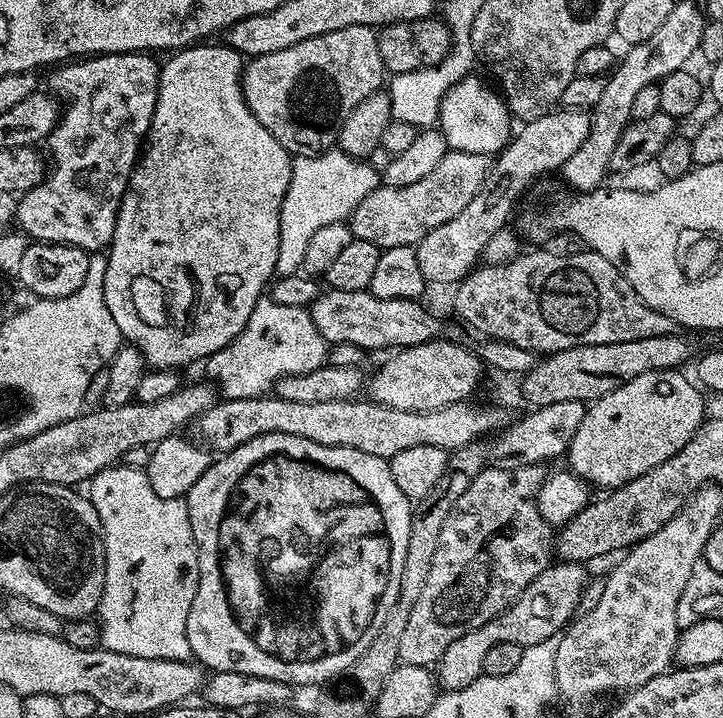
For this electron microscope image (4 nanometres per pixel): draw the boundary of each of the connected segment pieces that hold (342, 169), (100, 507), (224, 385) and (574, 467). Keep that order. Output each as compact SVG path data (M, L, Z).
M333 146L326 152L319 152L316 156L298 156L293 159L290 186L282 198L282 214L278 226L278 262L276 276L295 276L303 269L306 258L306 246L315 232L322 226L330 226L330 222L347 221L352 212L375 188L381 187L382 176L368 164L367 159L357 158L340 151Z
M103 468L92 477L87 488L88 501L94 510L98 510L104 535L106 582L98 613L101 645L118 654L134 654L134 658L192 660L190 642L186 638L186 618L190 614L190 606L194 606L194 594L198 594L200 575L187 499L158 498L143 468Z
M262 298L239 334L207 357L207 379L225 400L267 396L282 378L310 374L310 370L324 367L329 347L328 341L318 334L309 309L281 306L270 298Z
M677 369L647 371L602 399L593 401L585 409L582 423L568 447L566 461L569 462L569 469L589 485L604 488L600 490L611 490L620 488L673 457L693 437L706 416L699 387L684 374Z

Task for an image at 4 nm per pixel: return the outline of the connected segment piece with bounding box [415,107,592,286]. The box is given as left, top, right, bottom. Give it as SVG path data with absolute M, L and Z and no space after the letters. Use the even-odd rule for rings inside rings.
M566 107L547 112L542 118L521 123L508 147L491 161L478 194L470 198L470 206L466 206L462 214L454 214L450 222L434 226L434 230L430 230L430 234L426 234L426 238L415 245L418 266L425 281L429 285L459 284L477 267L486 250L486 242L490 242L498 230L509 227L508 219L516 208L516 199L539 176L547 172L559 173L568 159L577 152L578 146L586 142L586 134L590 134L591 125L592 117L585 109Z

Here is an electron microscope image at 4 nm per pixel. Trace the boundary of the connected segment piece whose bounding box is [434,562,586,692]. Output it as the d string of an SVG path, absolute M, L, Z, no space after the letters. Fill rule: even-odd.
M553 563L542 570L542 574L538 574L538 578L534 578L534 582L526 586L526 590L522 590L522 594L505 612L486 622L486 626L478 626L478 630L462 634L458 642L450 642L450 646L446 646L446 654L442 654L440 661L434 665L434 675L439 687L444 692L453 692L470 686L470 682L484 675L482 662L492 646L512 642L527 650L538 642L559 637L573 615L572 607L575 606L576 599L580 596L580 587L584 584L584 571L586 568L582 564Z

